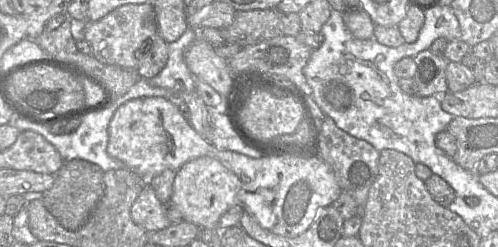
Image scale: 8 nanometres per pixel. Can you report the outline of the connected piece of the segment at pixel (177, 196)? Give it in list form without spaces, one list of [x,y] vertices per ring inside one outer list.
[[[200,157],[185,163],[176,172],[171,201],[181,212],[183,220],[198,227],[216,230],[221,216],[238,202],[241,181],[218,160]]]

